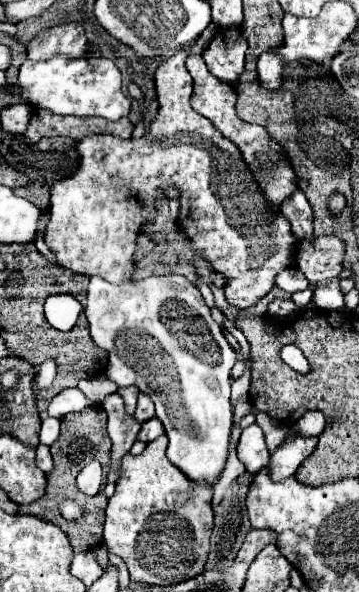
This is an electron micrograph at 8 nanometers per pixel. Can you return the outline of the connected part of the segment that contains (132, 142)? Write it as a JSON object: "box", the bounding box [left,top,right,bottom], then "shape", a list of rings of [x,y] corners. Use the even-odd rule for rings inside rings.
{"box":[45,23,295,311],"shape":[[[211,23],[211,25],[199,35],[199,39],[197,39],[193,45],[181,47],[173,57],[167,57],[167,59],[163,59],[163,61],[159,63],[159,67],[157,67],[157,71],[155,71],[155,87],[157,87],[159,111],[157,111],[155,119],[151,121],[149,133],[145,133],[145,137],[139,137],[139,139],[121,139],[121,137],[115,137],[115,135],[93,135],[93,137],[85,137],[85,139],[79,143],[77,151],[79,151],[79,155],[81,155],[81,163],[79,163],[77,175],[71,177],[71,179],[63,179],[61,183],[55,183],[55,185],[53,185],[53,191],[51,191],[51,209],[49,209],[51,223],[49,223],[49,227],[47,227],[45,243],[47,243],[49,249],[57,255],[59,265],[63,265],[65,269],[71,269],[71,271],[75,271],[75,273],[89,275],[89,277],[91,277],[91,275],[97,275],[97,277],[103,277],[103,279],[109,281],[109,283],[115,283],[115,285],[125,283],[125,281],[131,281],[131,275],[133,275],[133,271],[135,271],[133,255],[135,255],[135,249],[137,249],[137,235],[143,231],[143,225],[145,225],[145,223],[155,221],[156,209],[158,207],[157,199],[159,199],[161,195],[165,195],[165,190],[168,187],[177,187],[177,189],[179,189],[179,229],[185,231],[187,239],[191,241],[191,249],[193,249],[199,257],[203,257],[205,261],[209,261],[209,263],[213,265],[213,271],[217,271],[217,273],[221,273],[221,275],[225,277],[225,299],[227,299],[227,303],[243,311],[243,309],[251,309],[261,297],[265,297],[265,295],[271,291],[271,287],[275,285],[275,277],[277,277],[283,269],[287,269],[287,267],[291,265],[291,245],[295,243],[295,237],[293,237],[293,233],[291,233],[289,221],[287,221],[281,213],[275,213],[275,211],[271,211],[271,209],[267,207],[265,197],[259,193],[257,183],[253,183],[253,177],[249,175],[249,169],[245,167],[245,161],[241,159],[241,153],[237,151],[237,147],[233,147],[233,143],[231,143],[227,137],[223,137],[221,131],[219,131],[209,119],[205,119],[203,115],[199,115],[199,113],[195,113],[195,111],[191,109],[189,95],[193,93],[193,79],[191,79],[189,71],[185,69],[185,59],[187,59],[189,55],[203,53],[203,51],[207,49],[207,45],[211,43],[215,31],[217,31],[217,25]],[[109,179],[113,179],[113,187],[117,187],[117,197],[115,197],[115,195],[105,195],[105,191],[109,191]],[[93,195],[105,195],[105,197],[103,197],[101,201],[93,203]]]}

